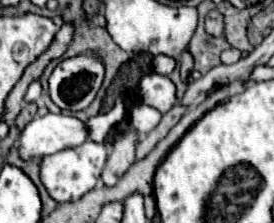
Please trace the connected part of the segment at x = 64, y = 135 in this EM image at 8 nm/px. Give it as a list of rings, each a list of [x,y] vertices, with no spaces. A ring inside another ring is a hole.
[[[69,111],[35,116],[19,136],[19,156],[23,160],[45,158],[87,140],[87,128]]]

